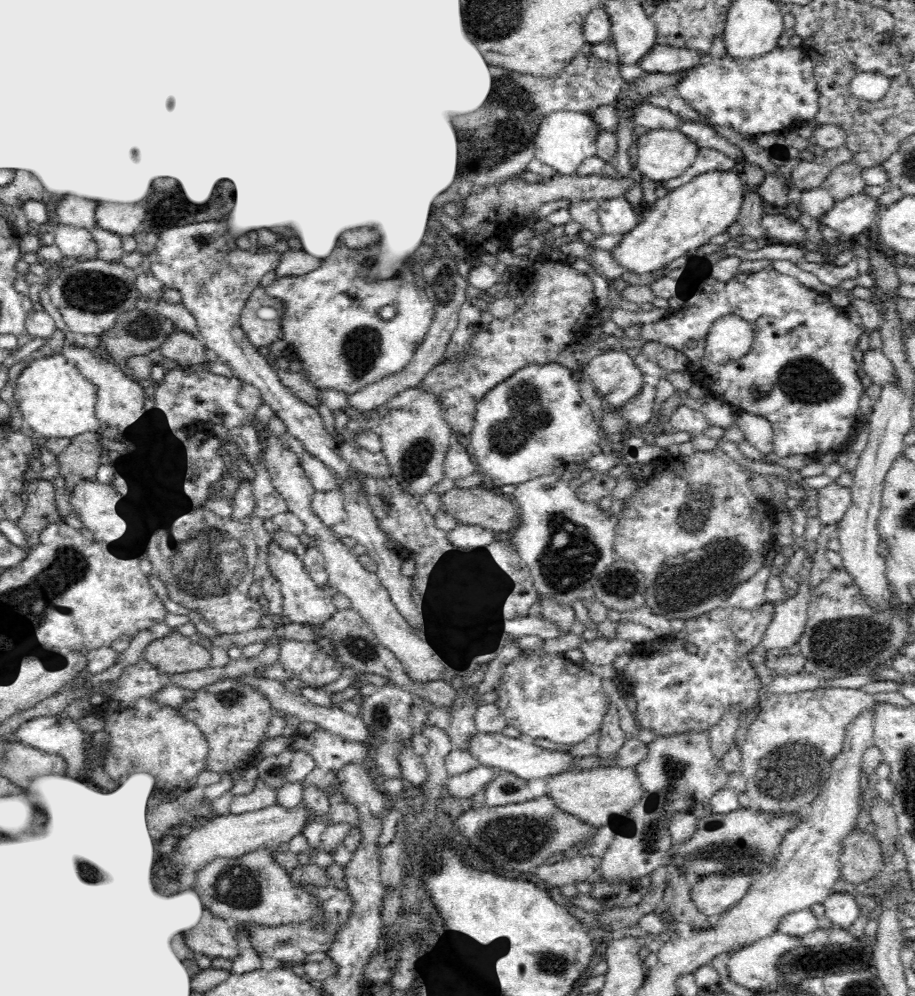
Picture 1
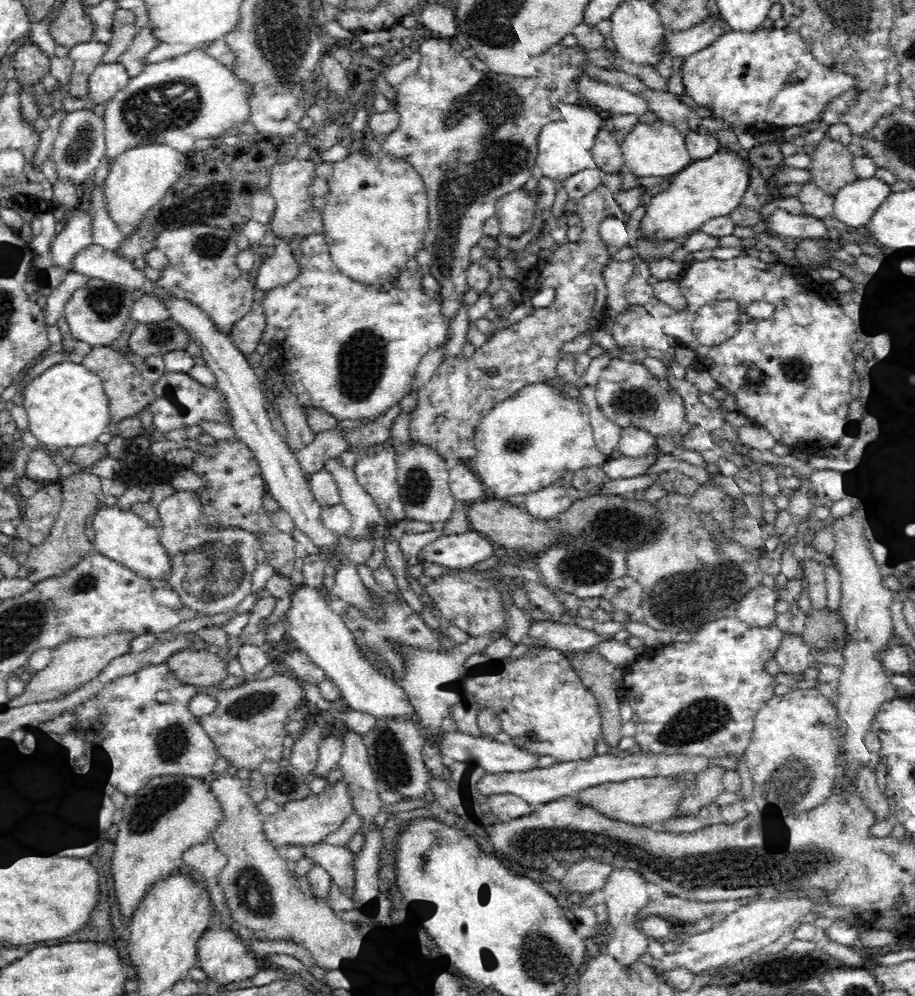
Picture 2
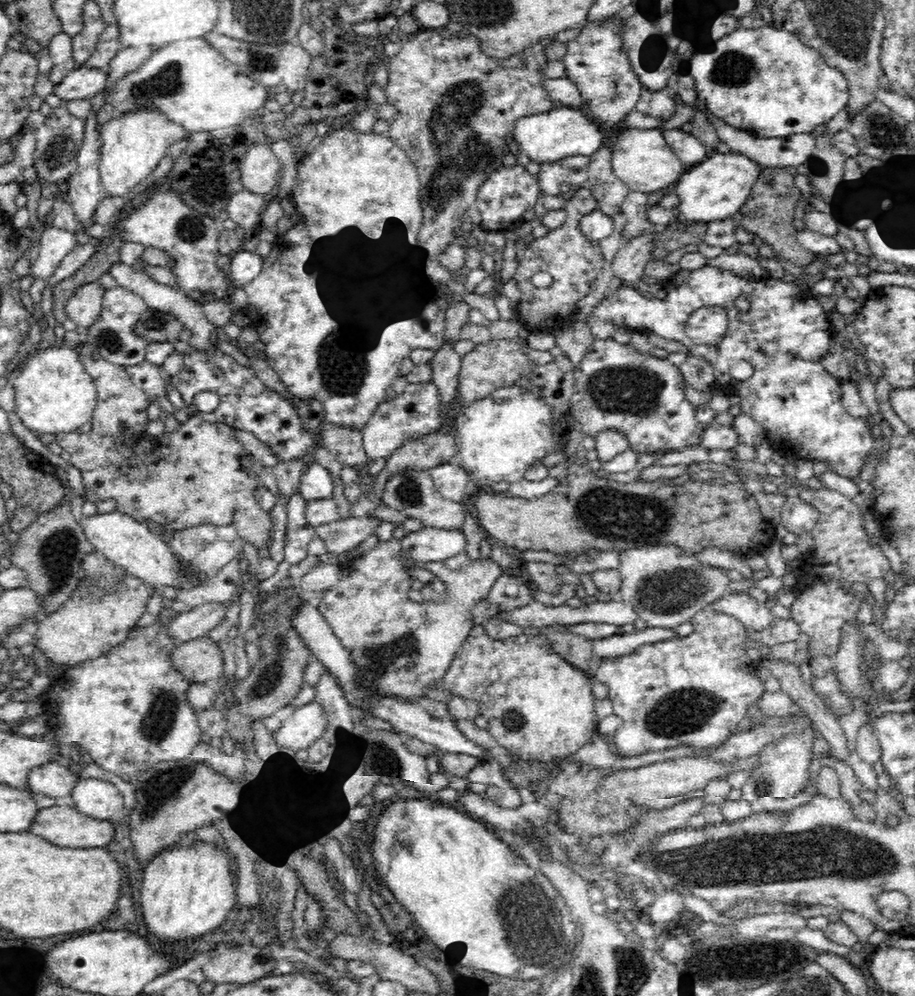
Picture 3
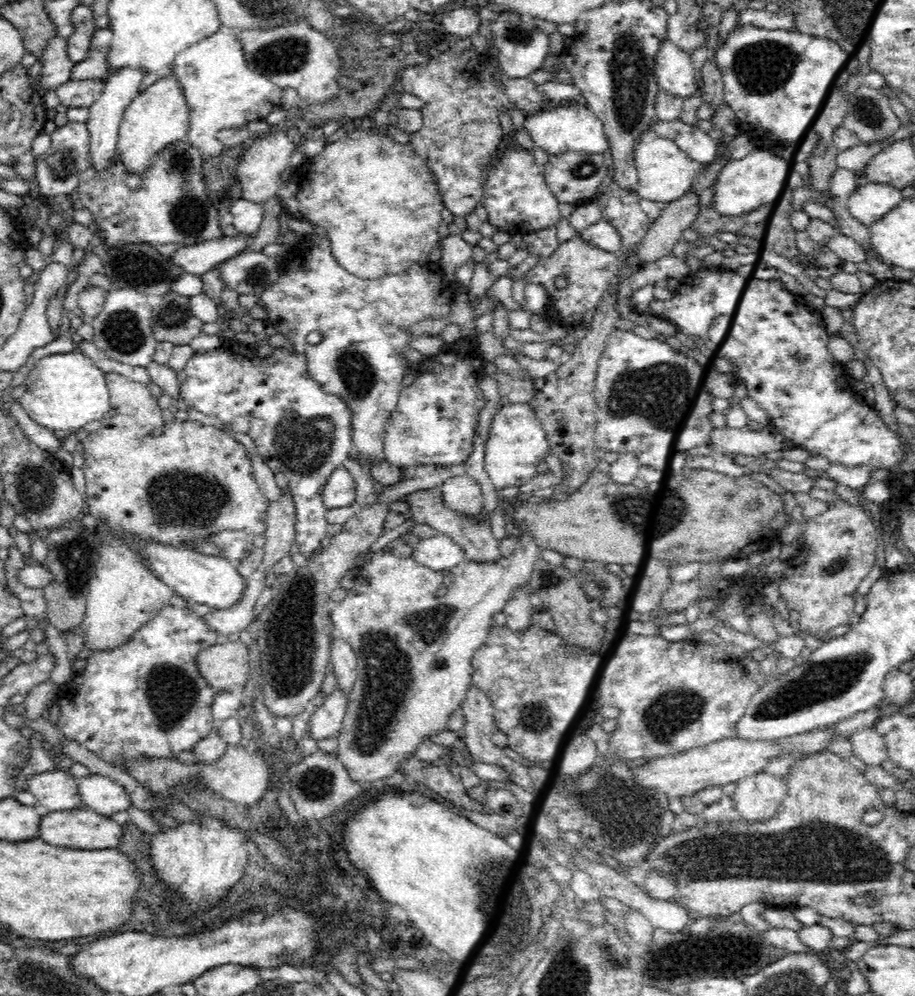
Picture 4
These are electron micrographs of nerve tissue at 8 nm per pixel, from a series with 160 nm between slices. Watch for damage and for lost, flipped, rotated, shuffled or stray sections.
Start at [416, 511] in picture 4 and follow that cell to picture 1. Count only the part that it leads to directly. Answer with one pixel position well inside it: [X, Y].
[414, 436]

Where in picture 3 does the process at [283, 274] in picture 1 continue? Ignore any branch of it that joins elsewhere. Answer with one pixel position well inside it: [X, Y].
[244, 267]

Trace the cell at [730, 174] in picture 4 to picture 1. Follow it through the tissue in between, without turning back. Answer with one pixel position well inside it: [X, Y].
[688, 216]

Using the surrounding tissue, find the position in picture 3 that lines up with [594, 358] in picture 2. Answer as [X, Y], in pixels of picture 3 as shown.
[580, 349]

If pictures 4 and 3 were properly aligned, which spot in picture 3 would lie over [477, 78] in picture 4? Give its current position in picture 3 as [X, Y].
[462, 76]

